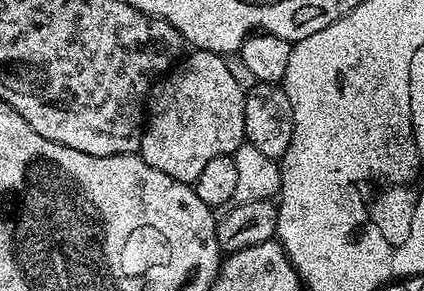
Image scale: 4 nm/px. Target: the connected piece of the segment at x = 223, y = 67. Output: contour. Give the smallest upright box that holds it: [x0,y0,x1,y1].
[140,50,246,185]

